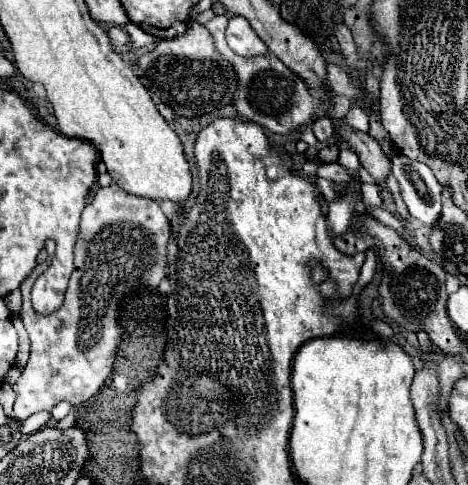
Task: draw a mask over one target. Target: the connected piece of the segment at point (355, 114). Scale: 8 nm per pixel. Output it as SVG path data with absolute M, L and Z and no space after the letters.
M354 104L348 112L348 116L344 118L344 122L354 128L354 130L360 130L360 132L368 132L368 112L364 112L358 104Z

